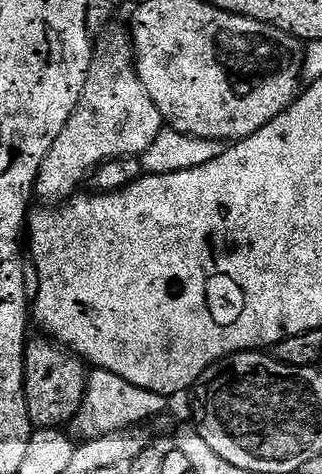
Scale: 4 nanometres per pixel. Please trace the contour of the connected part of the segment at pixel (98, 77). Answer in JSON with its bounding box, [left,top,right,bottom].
[36,25,164,199]

